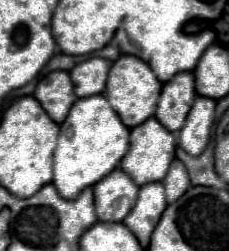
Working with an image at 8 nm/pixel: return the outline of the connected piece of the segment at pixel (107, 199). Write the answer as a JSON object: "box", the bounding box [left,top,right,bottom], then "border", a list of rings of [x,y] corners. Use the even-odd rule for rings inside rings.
{"box":[94,168,138,222],"border":[[[120,168],[112,170],[108,176],[94,184],[96,216],[102,222],[122,222],[136,204],[136,198],[138,186]]]}

